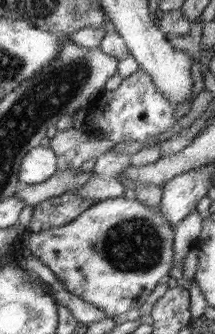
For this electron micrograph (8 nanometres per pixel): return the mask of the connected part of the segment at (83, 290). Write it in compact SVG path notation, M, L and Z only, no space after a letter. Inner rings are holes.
M125 196L110 197L92 204L70 224L30 232L28 248L34 258L52 270L68 292L98 307L106 313L106 317L115 318L132 308L140 309L158 280L169 274L173 264L173 234L174 226L161 204L159 208L151 208L138 200L126 199Z

